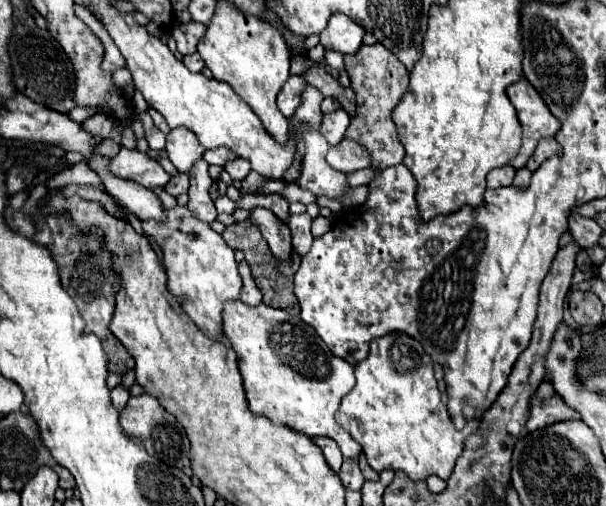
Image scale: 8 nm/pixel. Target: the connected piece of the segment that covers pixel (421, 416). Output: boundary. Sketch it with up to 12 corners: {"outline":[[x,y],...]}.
{"outline":[[374,339],[336,421],[374,471],[448,479],[454,429],[432,359]]}

